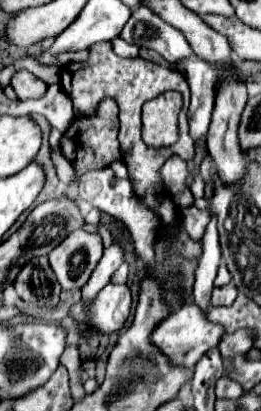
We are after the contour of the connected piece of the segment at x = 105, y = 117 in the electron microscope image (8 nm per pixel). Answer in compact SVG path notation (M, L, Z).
M109 98L101 100L97 110L87 116L75 116L69 130L61 138L61 152L71 162L75 170L75 180L89 170L103 170L113 162L121 160L119 140L117 140L117 104Z

